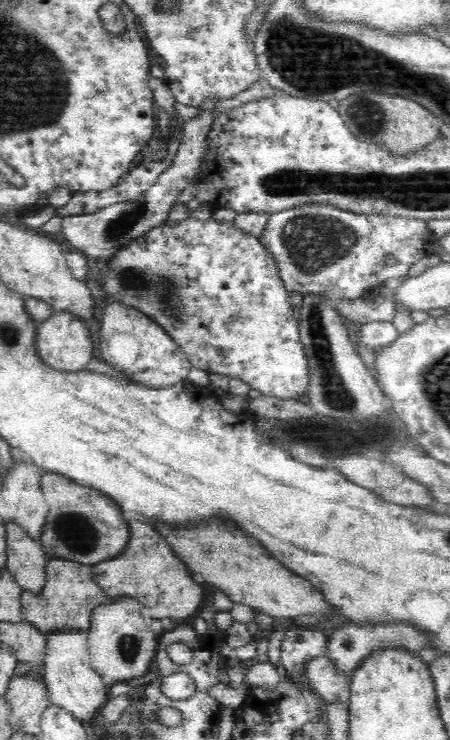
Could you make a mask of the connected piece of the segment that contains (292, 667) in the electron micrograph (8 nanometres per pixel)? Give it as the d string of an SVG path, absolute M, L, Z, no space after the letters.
M312 626L288 627L283 632L281 642L281 664L287 674L301 679L302 663L313 656L323 656L327 637L322 630L312 630Z

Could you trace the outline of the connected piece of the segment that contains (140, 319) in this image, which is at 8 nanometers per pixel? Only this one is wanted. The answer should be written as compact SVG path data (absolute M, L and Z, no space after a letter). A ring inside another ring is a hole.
M112 300L100 320L101 342L99 349L104 363L122 373L132 375L135 378L145 379L147 384L154 388L169 387L180 381L185 381L191 373L192 366L179 346L164 331L162 325L149 318L143 311L134 306ZM120 336L130 336L136 342L136 350L118 350L118 344L114 342Z

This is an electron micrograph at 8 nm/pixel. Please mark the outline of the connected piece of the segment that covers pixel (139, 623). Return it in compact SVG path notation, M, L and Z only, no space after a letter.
M122 598L106 605L100 605L91 610L90 626L87 632L88 650L91 656L92 670L102 678L110 678L112 682L130 682L134 678L142 678L148 674L150 666L153 665L154 657L158 650L158 637L152 632L146 620L141 613L141 606L131 598Z

